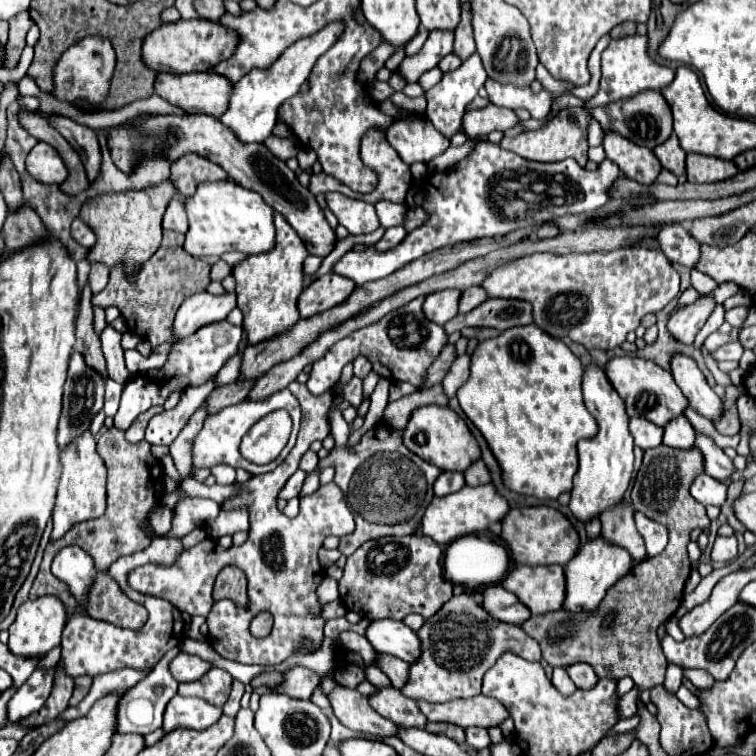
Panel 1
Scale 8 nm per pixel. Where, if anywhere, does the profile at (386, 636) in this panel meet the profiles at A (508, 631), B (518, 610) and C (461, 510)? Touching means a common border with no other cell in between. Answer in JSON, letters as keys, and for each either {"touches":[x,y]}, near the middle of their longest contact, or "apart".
{"A":{"touches":[420,648]},"B":"apart","C":"apart"}

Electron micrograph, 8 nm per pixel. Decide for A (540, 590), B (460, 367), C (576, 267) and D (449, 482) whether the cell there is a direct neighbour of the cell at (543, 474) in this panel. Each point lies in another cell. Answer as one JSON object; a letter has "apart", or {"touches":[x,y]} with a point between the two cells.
{"A":"apart","B":{"touches":[467,378]},"C":{"touches":[548,332]},"D":"apart"}

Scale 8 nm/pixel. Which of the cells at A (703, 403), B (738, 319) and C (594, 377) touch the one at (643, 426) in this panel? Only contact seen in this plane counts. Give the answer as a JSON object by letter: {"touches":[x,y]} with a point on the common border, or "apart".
{"A":"apart","B":"apart","C":{"touches":[630,432]}}

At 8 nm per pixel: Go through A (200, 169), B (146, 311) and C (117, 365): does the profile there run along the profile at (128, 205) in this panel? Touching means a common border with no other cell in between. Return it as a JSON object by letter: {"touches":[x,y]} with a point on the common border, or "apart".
{"A":{"touches":[174,186]},"B":{"touches":[141,264]},"C":"apart"}

